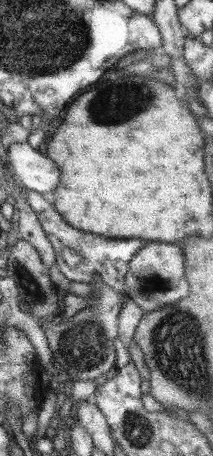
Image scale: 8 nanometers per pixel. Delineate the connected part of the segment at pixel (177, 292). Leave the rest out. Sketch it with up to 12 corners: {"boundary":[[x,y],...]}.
{"boundary":[[147,242],[131,258],[125,291],[143,312],[189,295],[187,258]]}

